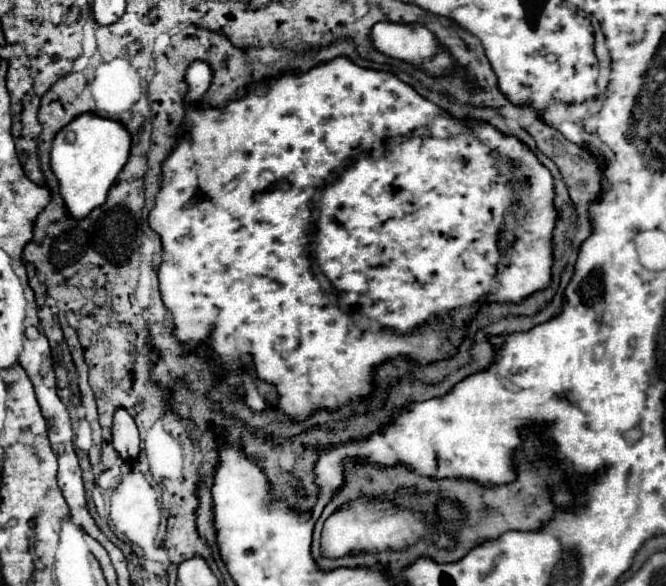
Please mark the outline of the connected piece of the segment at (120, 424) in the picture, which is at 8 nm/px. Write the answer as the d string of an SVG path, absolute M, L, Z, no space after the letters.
M118 408L114 414L114 428L112 428L112 446L118 452L118 456L126 462L134 462L140 454L140 438L138 428L134 424L134 418L124 410Z

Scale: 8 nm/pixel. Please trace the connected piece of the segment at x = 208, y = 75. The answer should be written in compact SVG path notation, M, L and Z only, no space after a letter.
M192 62L186 72L186 82L188 82L188 102L198 102L202 100L202 94L208 90L212 82L212 70L204 62Z

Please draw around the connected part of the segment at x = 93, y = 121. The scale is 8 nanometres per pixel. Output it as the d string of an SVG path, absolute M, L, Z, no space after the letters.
M82 114L68 126L64 126L52 142L50 166L54 176L58 178L60 196L64 200L64 206L68 208L68 216L72 216L74 220L82 220L94 208L104 204L108 190L114 184L122 166L126 164L128 156L130 134L116 120L106 120L94 114Z

